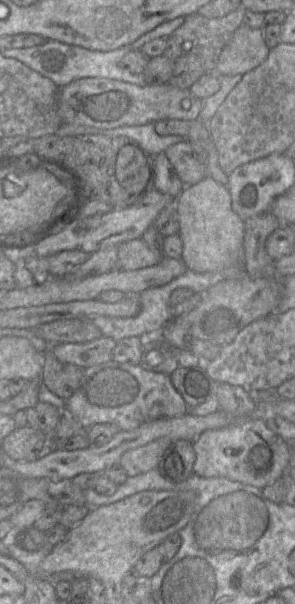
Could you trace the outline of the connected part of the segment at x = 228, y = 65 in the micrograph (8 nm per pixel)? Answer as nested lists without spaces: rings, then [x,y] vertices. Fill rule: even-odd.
[[[241,25],[221,52],[215,72],[225,76],[243,76],[263,63],[269,52],[262,29]]]

